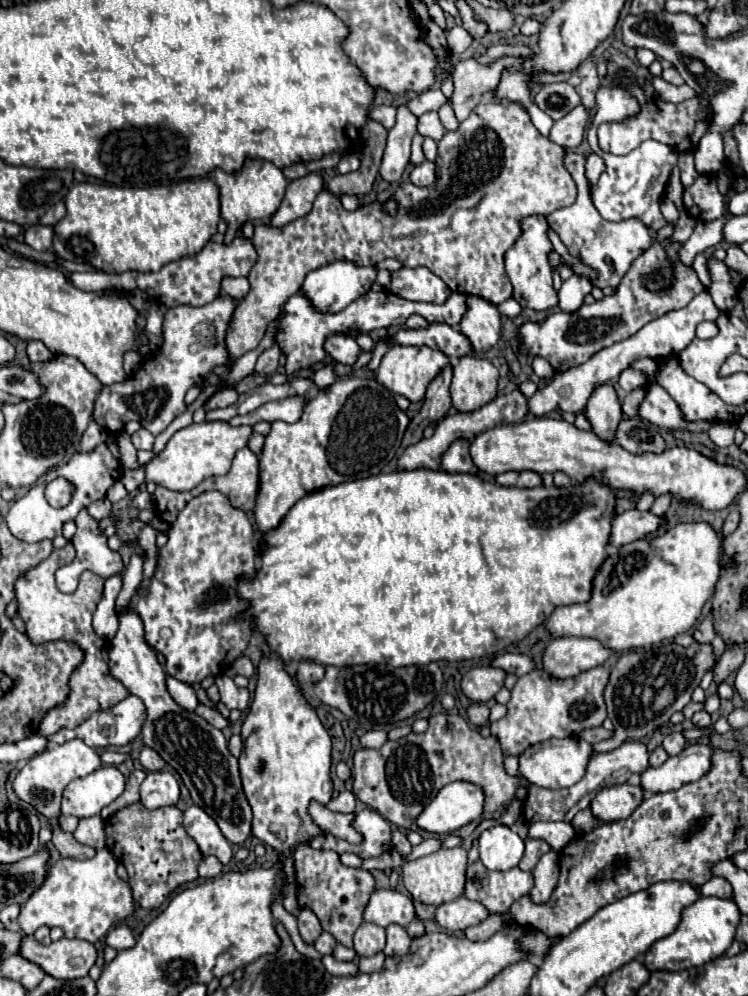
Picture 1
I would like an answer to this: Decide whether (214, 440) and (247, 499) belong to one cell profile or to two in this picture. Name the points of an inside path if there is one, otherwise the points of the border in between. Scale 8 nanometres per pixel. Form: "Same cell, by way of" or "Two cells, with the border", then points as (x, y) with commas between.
Two cells, with the border (186, 491), (197, 488), (203, 481), (207, 481), (207, 479), (214, 476), (226, 474), (231, 468), (236, 452), (247, 447)

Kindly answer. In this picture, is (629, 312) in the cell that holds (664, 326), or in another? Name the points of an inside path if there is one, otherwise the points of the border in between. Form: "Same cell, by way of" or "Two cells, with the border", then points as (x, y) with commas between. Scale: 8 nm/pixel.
Two cells, with the border (623, 340), (632, 336), (632, 334), (636, 334), (648, 322), (663, 316), (666, 312), (684, 307)

